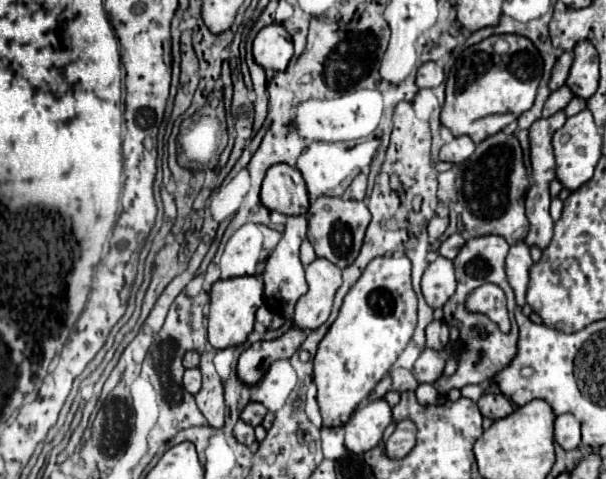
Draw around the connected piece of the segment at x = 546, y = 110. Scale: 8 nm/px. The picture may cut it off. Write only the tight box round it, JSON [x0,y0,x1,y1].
[543,85,573,117]

